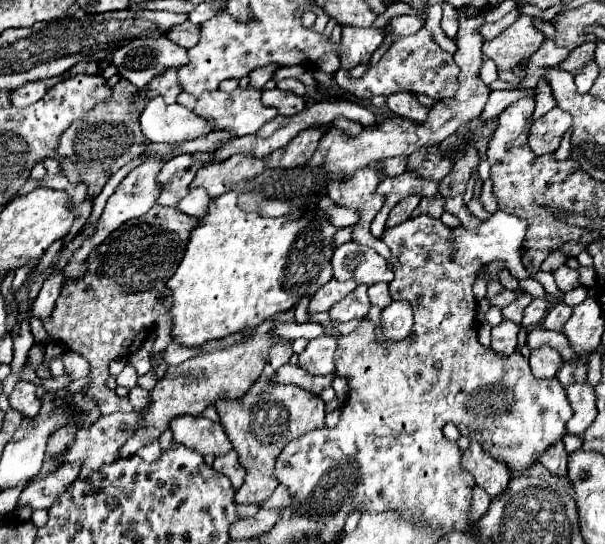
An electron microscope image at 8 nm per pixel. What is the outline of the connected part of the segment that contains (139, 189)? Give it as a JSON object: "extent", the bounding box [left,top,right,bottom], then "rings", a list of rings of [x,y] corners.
{"extent":[62,158,164,280],"rings":[[[150,158],[150,160],[146,160],[144,164],[140,164],[138,168],[134,168],[134,170],[118,184],[116,192],[108,198],[106,208],[104,208],[104,212],[102,212],[102,216],[100,216],[100,220],[98,220],[96,234],[82,244],[82,248],[70,258],[70,262],[68,262],[66,268],[62,270],[62,272],[64,272],[64,280],[68,280],[70,276],[72,276],[72,278],[82,278],[84,272],[86,272],[86,258],[88,258],[90,250],[92,250],[96,244],[104,242],[104,240],[110,236],[110,232],[114,232],[120,224],[124,224],[124,222],[128,222],[128,220],[132,220],[132,218],[138,218],[138,216],[146,214],[146,212],[156,204],[158,194],[160,194],[160,186],[158,186],[158,182],[156,182],[156,176],[158,176],[158,170],[162,170],[162,166],[164,166],[164,162],[160,162],[158,158]]]}

